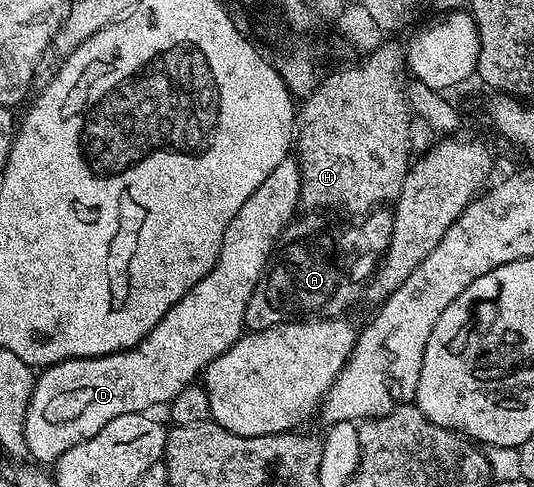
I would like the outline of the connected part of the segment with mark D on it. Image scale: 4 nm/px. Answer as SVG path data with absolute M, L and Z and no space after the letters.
M289 155L262 179L262 184L242 207L238 215L230 219L226 235L222 235L220 258L201 281L194 283L164 318L136 344L135 349L124 349L105 357L75 357L73 361L60 361L57 365L47 366L37 376L36 386L26 411L26 445L31 460L36 463L55 463L70 447L78 447L86 439L98 435L110 419L118 419L123 413L142 413L152 411L155 405L167 406L187 385L193 384L201 376L202 370L218 355L222 355L245 332L244 316L246 303L254 295L254 287L268 266L284 228L297 216L300 205L300 168L295 156Z

